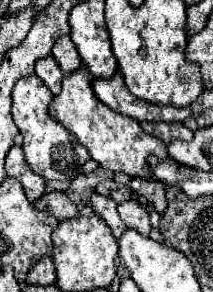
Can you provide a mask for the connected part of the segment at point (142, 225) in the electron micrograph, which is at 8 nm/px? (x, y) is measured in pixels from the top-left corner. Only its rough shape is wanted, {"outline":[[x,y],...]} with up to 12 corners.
{"outline":[[135,199],[117,207],[123,223],[149,235],[149,211]]}

